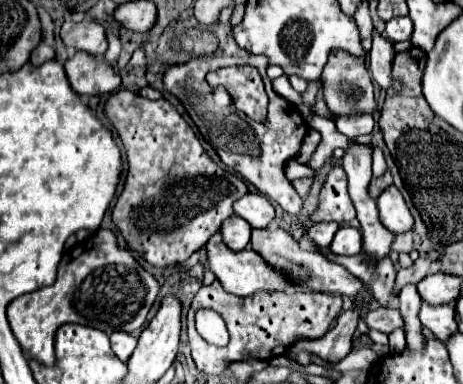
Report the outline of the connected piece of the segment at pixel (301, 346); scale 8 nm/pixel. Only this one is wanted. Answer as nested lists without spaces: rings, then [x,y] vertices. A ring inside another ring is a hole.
[[[358,295],[354,299],[352,309],[344,311],[338,317],[338,323],[336,323],[334,331],[328,331],[322,339],[300,341],[289,350],[289,359],[293,361],[293,356],[296,356],[301,350],[322,355],[324,361],[332,361],[332,363],[344,359],[350,353],[350,349],[352,349],[352,335],[356,331],[358,319],[360,319],[360,315],[362,315],[364,309],[366,309],[364,297]]]

